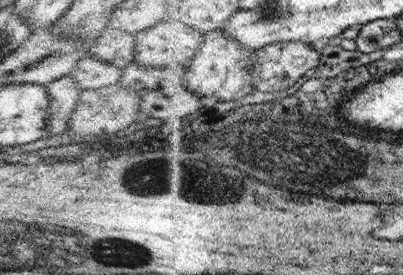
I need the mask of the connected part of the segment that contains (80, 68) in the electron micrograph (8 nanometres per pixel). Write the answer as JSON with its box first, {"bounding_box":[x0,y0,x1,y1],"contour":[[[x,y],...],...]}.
{"bounding_box":[70,56,122,91],"contour":[[[84,56],[73,67],[70,75],[80,85],[82,91],[112,86],[121,80],[122,68],[104,61]]]}

